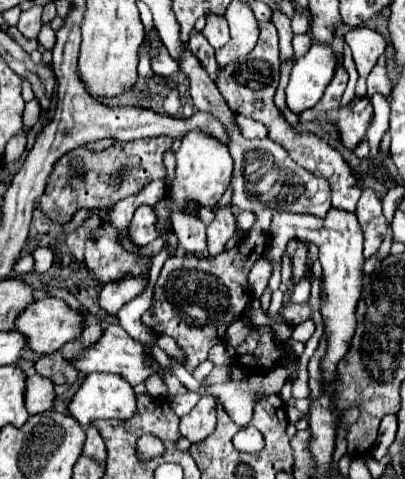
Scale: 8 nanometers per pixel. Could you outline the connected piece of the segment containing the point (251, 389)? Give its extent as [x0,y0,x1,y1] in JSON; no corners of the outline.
[171,359,299,427]

